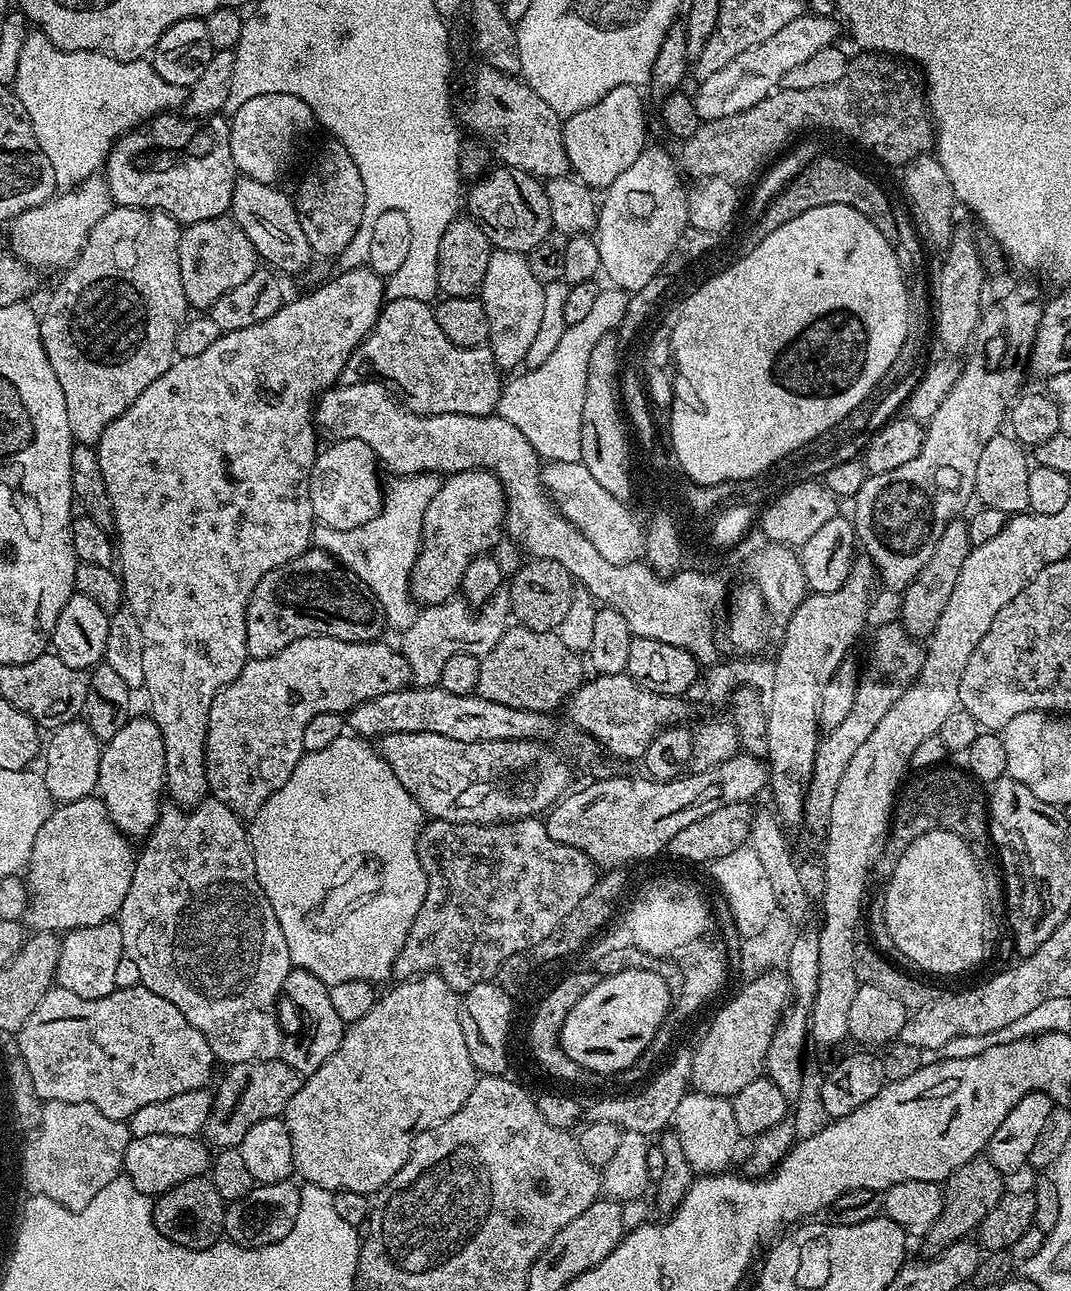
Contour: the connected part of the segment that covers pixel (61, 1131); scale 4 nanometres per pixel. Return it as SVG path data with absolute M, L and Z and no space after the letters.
M43 1101L40 1105L40 1121L27 1137L28 1145L20 1156L20 1168L24 1171L24 1184L34 1196L45 1196L58 1202L64 1208L77 1212L82 1210L110 1182L118 1179L124 1172L124 1155L130 1139L129 1125L122 1120L106 1118L98 1106L90 1102L54 1102Z

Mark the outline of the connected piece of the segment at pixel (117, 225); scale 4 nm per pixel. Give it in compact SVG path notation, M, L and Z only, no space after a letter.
M109 207L108 213L90 230L90 234L84 240L84 245L76 259L68 265L60 285L52 292L44 312L40 316L40 337L42 346L46 350L46 358L50 366L54 366L54 375L58 378L58 386L62 386L62 394L66 398L66 422L70 422L70 434L77 444L95 445L102 438L106 426L114 422L130 405L150 382L162 378L166 370L170 370L172 361L177 359L176 335L180 325L190 316L190 305L186 298L186 290L182 290L182 274L178 270L178 246L180 245L181 225L170 214L161 212L159 208L122 208Z

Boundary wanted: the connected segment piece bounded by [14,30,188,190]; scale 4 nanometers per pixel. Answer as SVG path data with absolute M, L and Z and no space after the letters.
M39 30L29 31L24 37L22 52L18 54L14 91L32 123L34 138L42 154L46 154L46 158L50 158L50 166L54 166L54 182L60 190L77 188L86 178L97 175L103 169L108 151L117 137L153 116L183 109L188 101L188 88L166 82L166 78L162 78L147 59L116 60L105 52L62 50Z

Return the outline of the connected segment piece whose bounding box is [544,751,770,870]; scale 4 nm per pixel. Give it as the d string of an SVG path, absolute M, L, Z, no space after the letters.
M741 751L734 758L726 758L722 766L714 766L710 770L692 772L679 776L676 780L631 780L628 776L608 776L605 780L596 780L585 786L581 792L569 791L560 797L546 813L544 825L554 838L554 842L562 842L566 846L574 846L574 850L582 850L592 863L604 870L620 870L631 860L648 860L667 849L668 843L686 826L706 818L706 814L714 814L714 810L722 810L722 806L752 802L760 791L770 784L767 763L761 757L752 756Z

